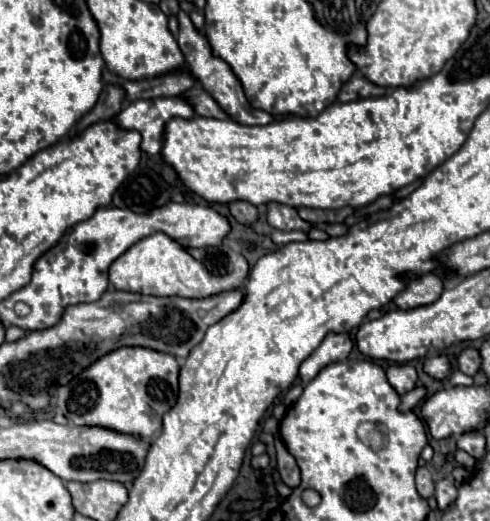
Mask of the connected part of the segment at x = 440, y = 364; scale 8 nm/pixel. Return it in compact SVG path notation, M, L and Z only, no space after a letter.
M441 354L441 356L431 356L425 362L425 372L437 380L445 380L451 374L451 356Z

